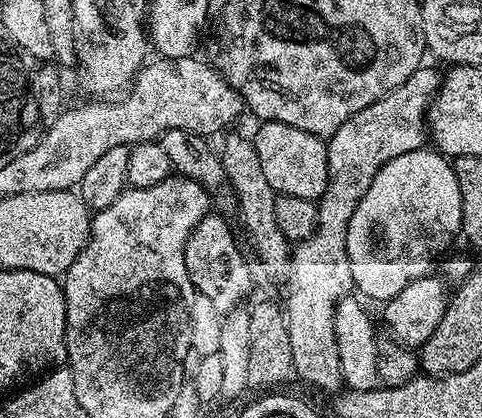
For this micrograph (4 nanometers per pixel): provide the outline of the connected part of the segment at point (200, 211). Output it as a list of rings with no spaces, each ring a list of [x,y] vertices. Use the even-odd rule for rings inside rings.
[[[173,174],[158,182],[158,186],[145,188],[129,186],[121,196],[114,198],[114,202],[110,202],[110,206],[99,209],[92,216],[92,232],[88,235],[88,245],[81,250],[78,258],[74,258],[74,262],[62,277],[66,302],[64,336],[76,336],[76,312],[84,312],[85,308],[92,310],[105,296],[136,288],[137,284],[144,283],[144,280],[148,283],[163,281],[173,289],[181,288],[182,291],[191,293],[193,287],[190,274],[186,274],[184,251],[194,226],[198,226],[198,222],[202,222],[202,218],[209,215],[208,200],[210,193],[198,182]]]

